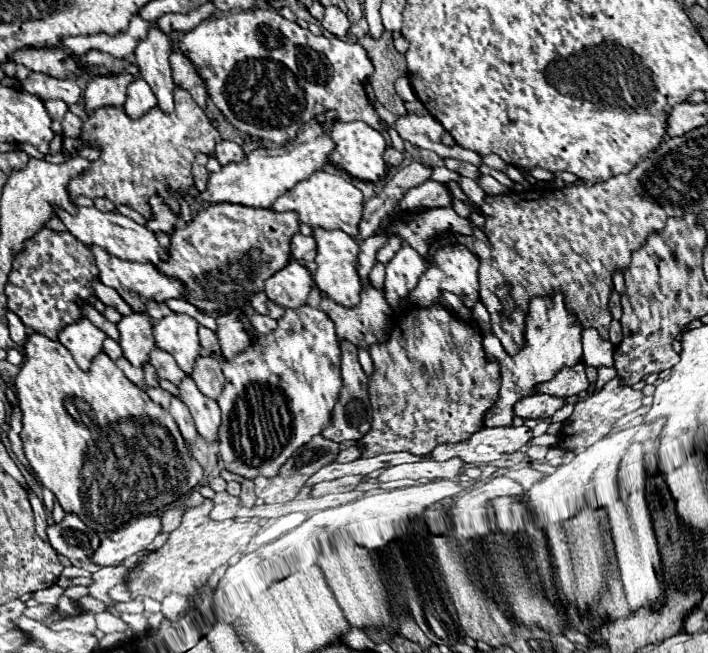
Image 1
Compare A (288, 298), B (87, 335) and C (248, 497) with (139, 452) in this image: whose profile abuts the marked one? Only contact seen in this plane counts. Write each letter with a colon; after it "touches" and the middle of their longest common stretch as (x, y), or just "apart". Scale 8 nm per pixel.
A: apart
B: touches (73, 357)
C: apart

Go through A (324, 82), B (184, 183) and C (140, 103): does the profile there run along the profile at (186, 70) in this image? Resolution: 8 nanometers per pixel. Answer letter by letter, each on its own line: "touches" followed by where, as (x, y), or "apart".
A: touches (196, 67)
B: touches (191, 95)
C: apart

